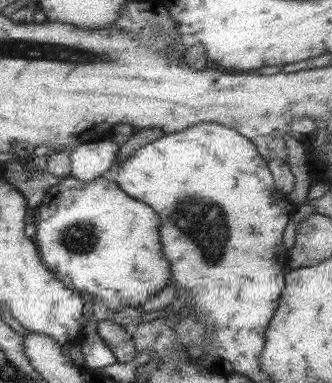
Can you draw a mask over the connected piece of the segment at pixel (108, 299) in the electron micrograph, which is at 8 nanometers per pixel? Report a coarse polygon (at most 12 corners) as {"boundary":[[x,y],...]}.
{"boundary":[[115,182],[48,190],[32,241],[109,314],[170,281],[158,216]]}

